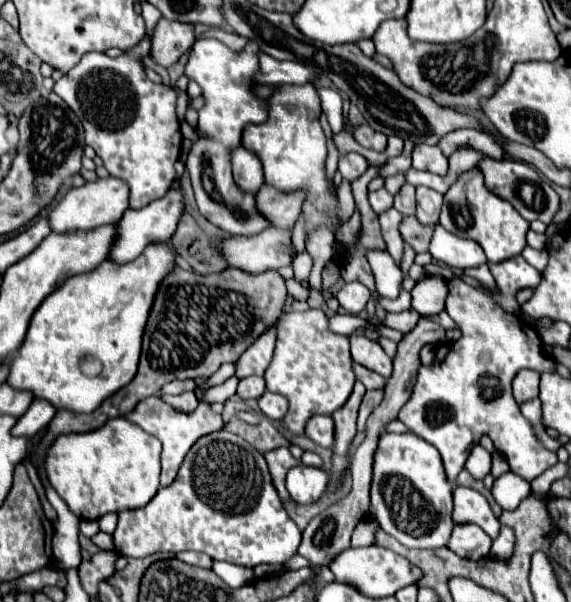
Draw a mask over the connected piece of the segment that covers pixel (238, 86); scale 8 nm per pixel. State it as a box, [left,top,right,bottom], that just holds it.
[186,39,270,237]

